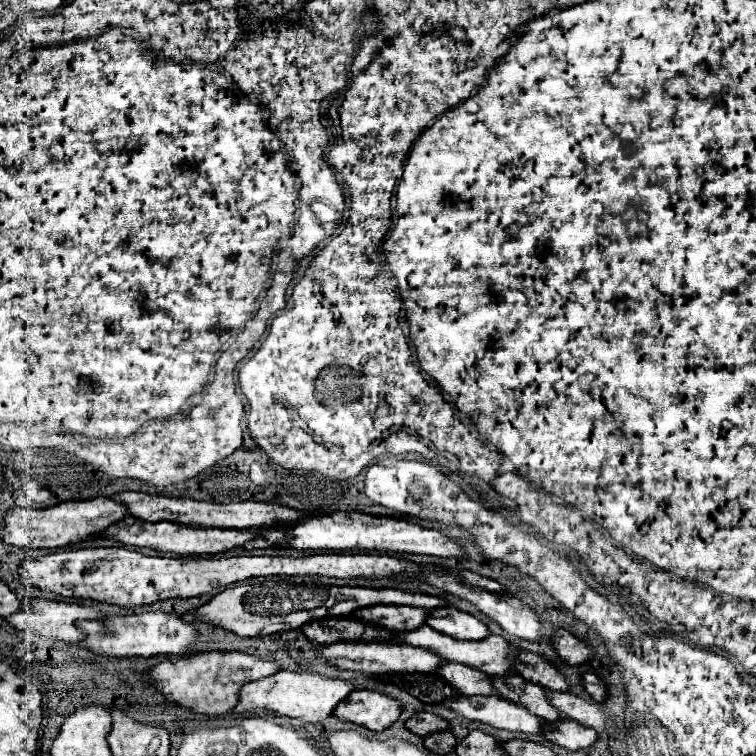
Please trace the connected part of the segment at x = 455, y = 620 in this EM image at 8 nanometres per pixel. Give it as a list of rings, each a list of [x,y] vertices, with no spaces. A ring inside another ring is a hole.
[[[453,606],[429,610],[425,622],[437,632],[445,632],[447,636],[453,636],[457,640],[483,640],[485,636],[489,636],[489,630],[483,622]]]

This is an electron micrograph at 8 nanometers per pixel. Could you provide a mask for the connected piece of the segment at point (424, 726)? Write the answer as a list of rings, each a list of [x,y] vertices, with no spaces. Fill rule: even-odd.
[[[419,712],[419,714],[413,714],[407,722],[405,722],[407,730],[411,730],[413,734],[425,738],[427,734],[431,732],[439,732],[439,730],[447,730],[449,724],[447,720],[435,716],[435,714],[427,714],[427,712]]]

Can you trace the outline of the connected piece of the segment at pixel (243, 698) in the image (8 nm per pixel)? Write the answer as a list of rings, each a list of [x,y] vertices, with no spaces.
[[[277,672],[273,676],[255,680],[255,682],[247,682],[241,688],[239,694],[239,702],[233,708],[235,714],[239,712],[247,712],[247,710],[271,710],[277,712],[281,716],[289,716],[289,718],[299,718],[303,722],[321,722],[325,720],[333,708],[345,700],[345,696],[349,696],[353,692],[353,684],[345,682],[345,680],[333,680],[333,678],[325,678],[319,674],[305,674],[305,672]]]

